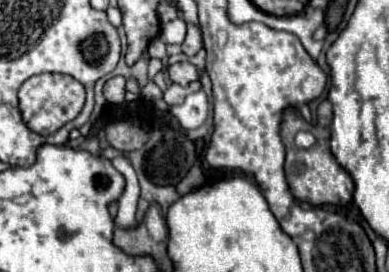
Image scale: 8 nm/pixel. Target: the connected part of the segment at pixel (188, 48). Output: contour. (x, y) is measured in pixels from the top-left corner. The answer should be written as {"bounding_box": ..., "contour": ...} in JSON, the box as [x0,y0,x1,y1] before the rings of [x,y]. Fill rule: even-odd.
{"bounding_box":[181,24,203,58],"contour":[[[187,24],[187,36],[185,36],[185,40],[183,40],[181,48],[183,48],[183,54],[185,54],[187,58],[195,56],[195,54],[203,48],[201,32],[199,32],[199,28],[197,28],[195,24]]]}

